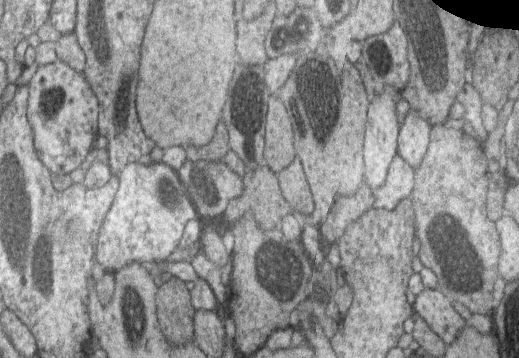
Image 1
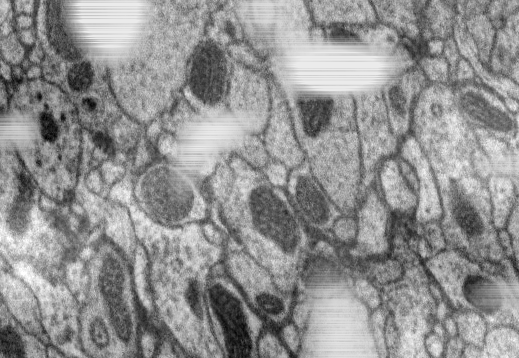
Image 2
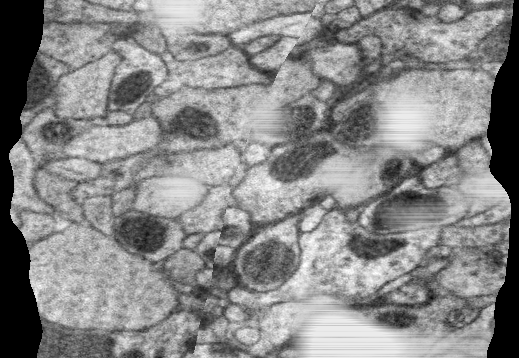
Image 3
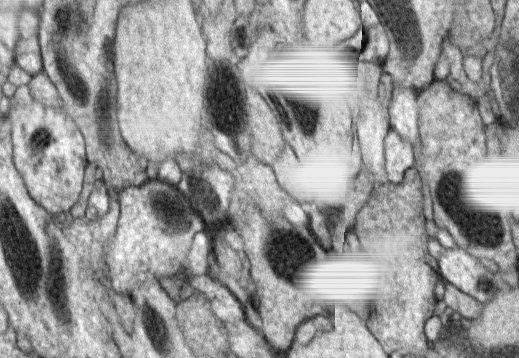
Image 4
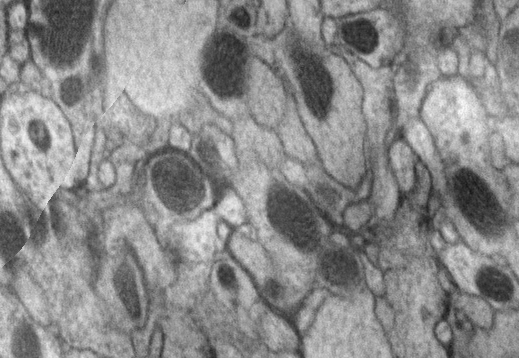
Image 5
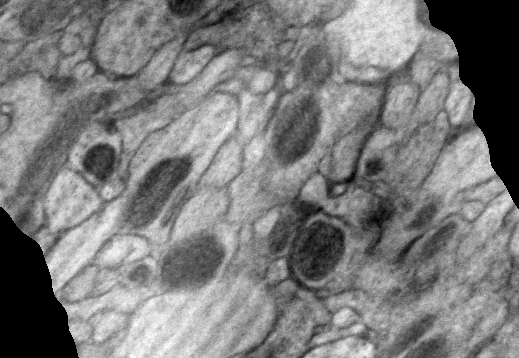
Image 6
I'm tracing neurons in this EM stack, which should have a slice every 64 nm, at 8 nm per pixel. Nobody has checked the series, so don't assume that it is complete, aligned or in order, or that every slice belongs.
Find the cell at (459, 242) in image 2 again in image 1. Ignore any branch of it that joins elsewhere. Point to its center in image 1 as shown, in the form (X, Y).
(459, 243)

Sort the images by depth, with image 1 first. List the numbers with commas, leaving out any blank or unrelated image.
1, 4, 6, 5, 2, 3

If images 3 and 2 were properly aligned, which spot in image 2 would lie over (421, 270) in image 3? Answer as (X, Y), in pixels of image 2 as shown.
(175, 346)

